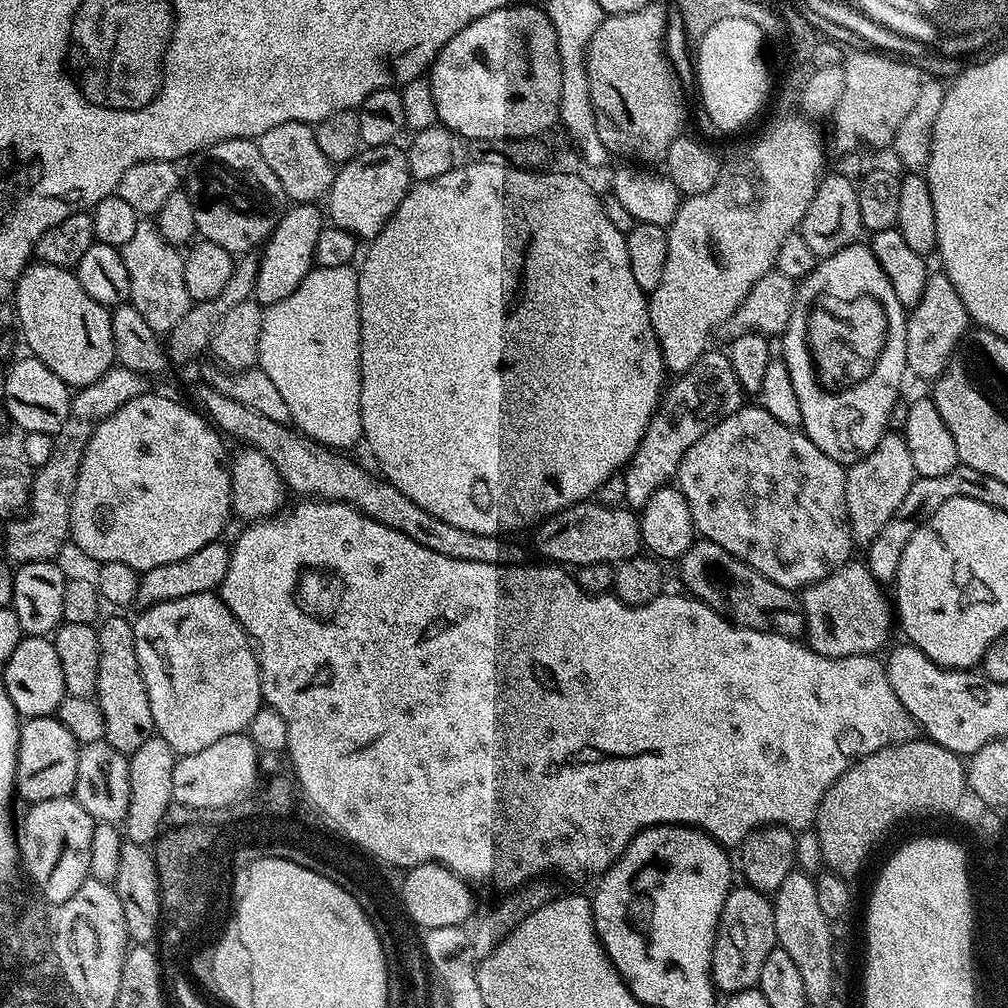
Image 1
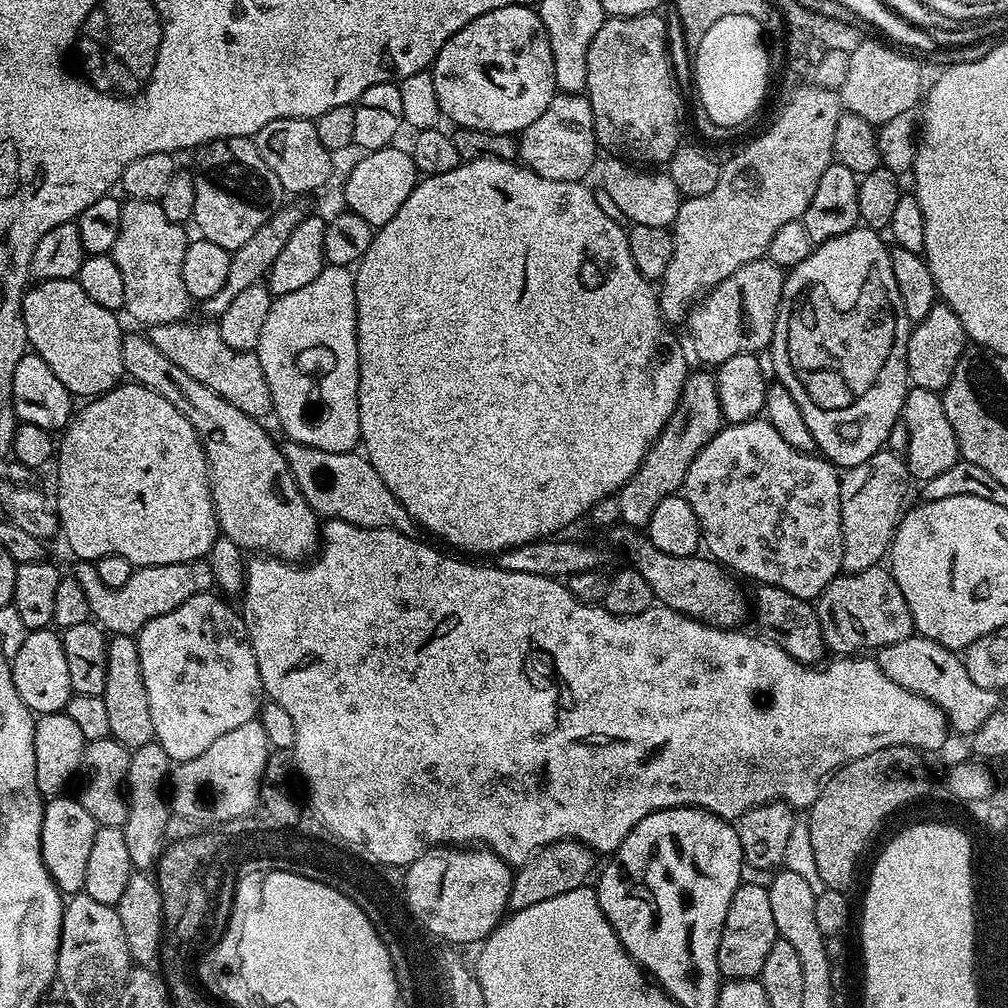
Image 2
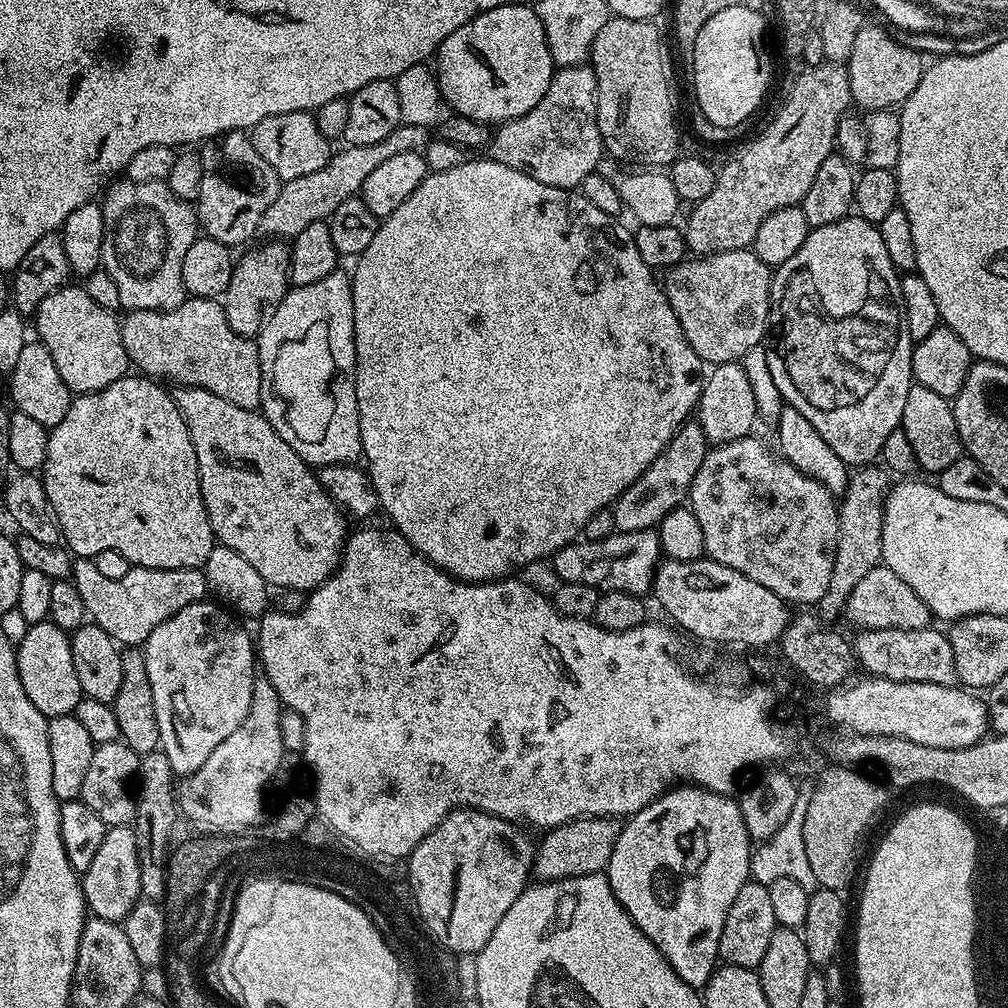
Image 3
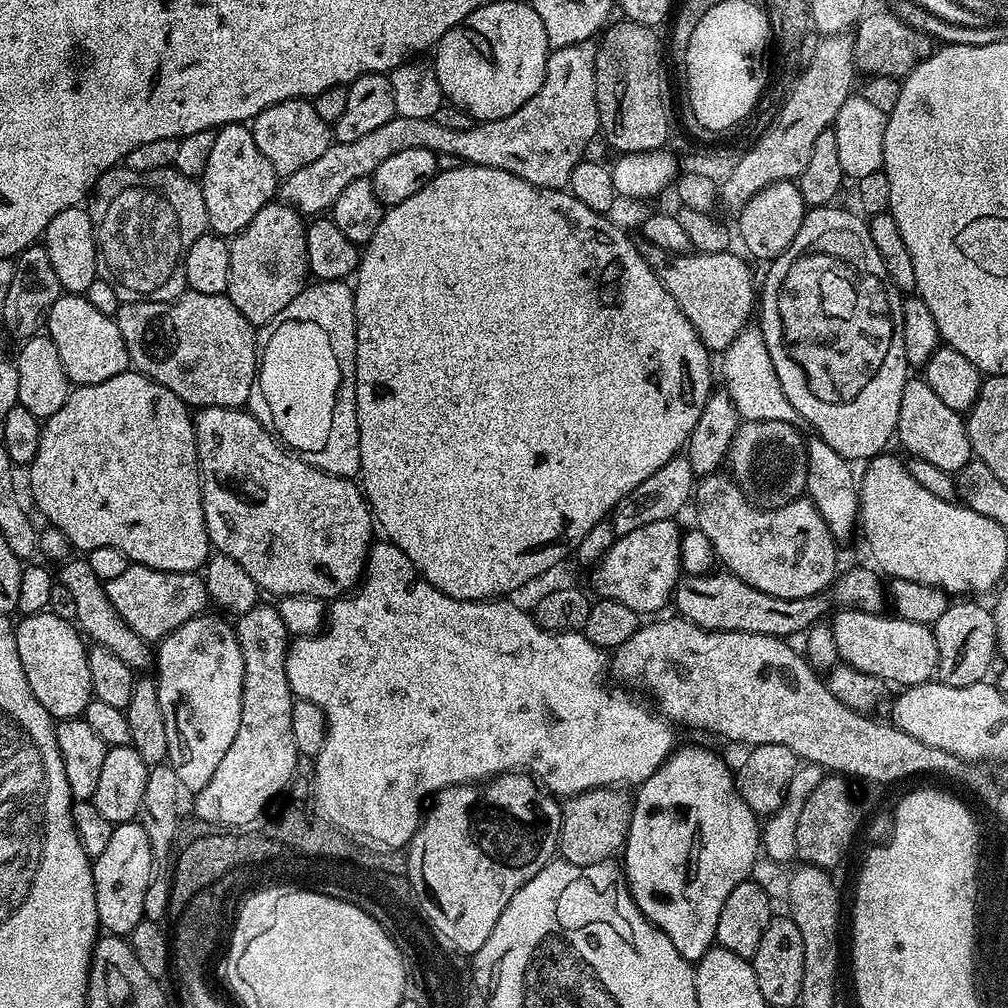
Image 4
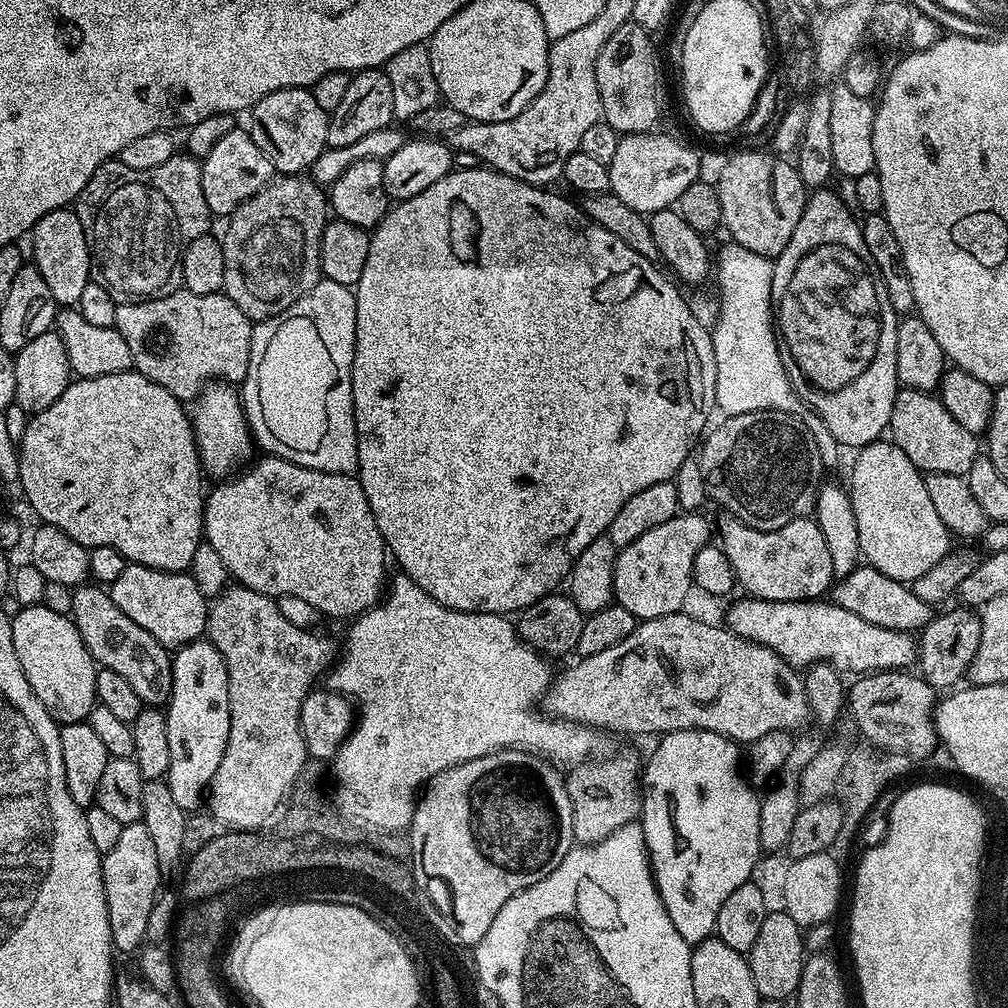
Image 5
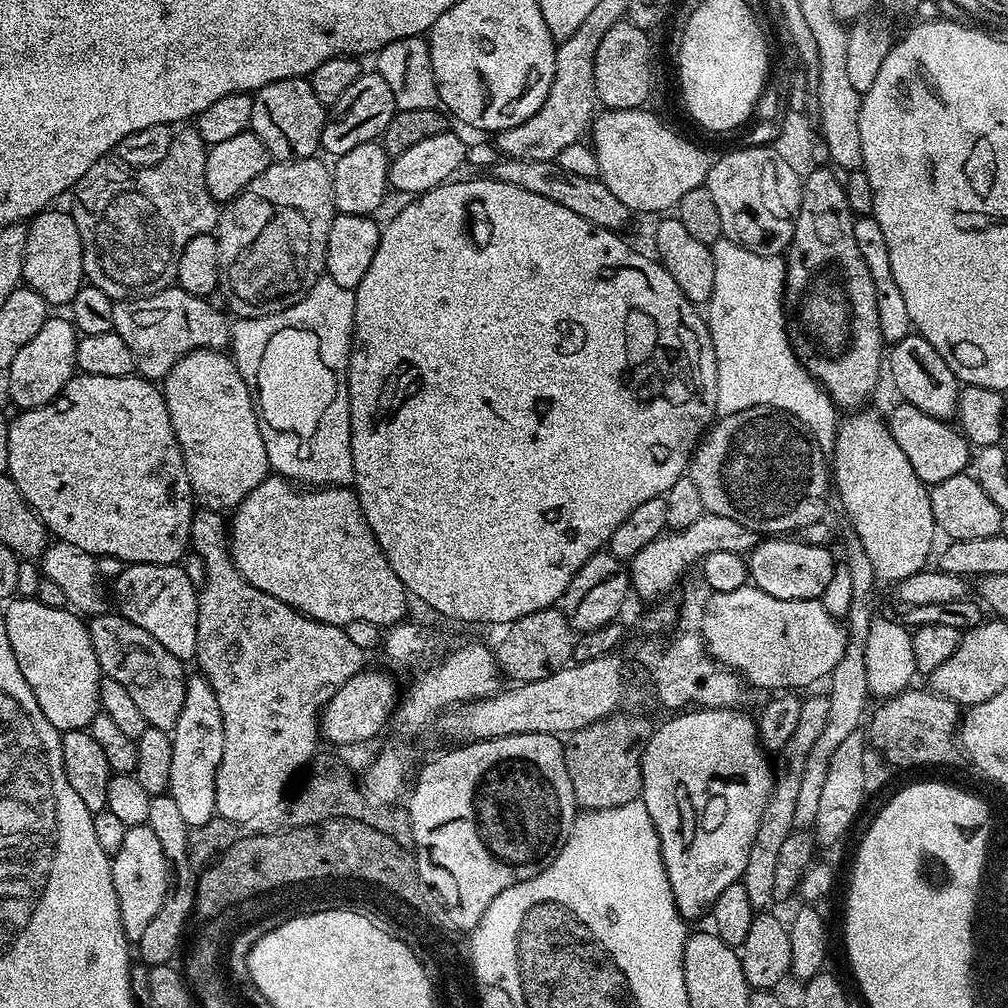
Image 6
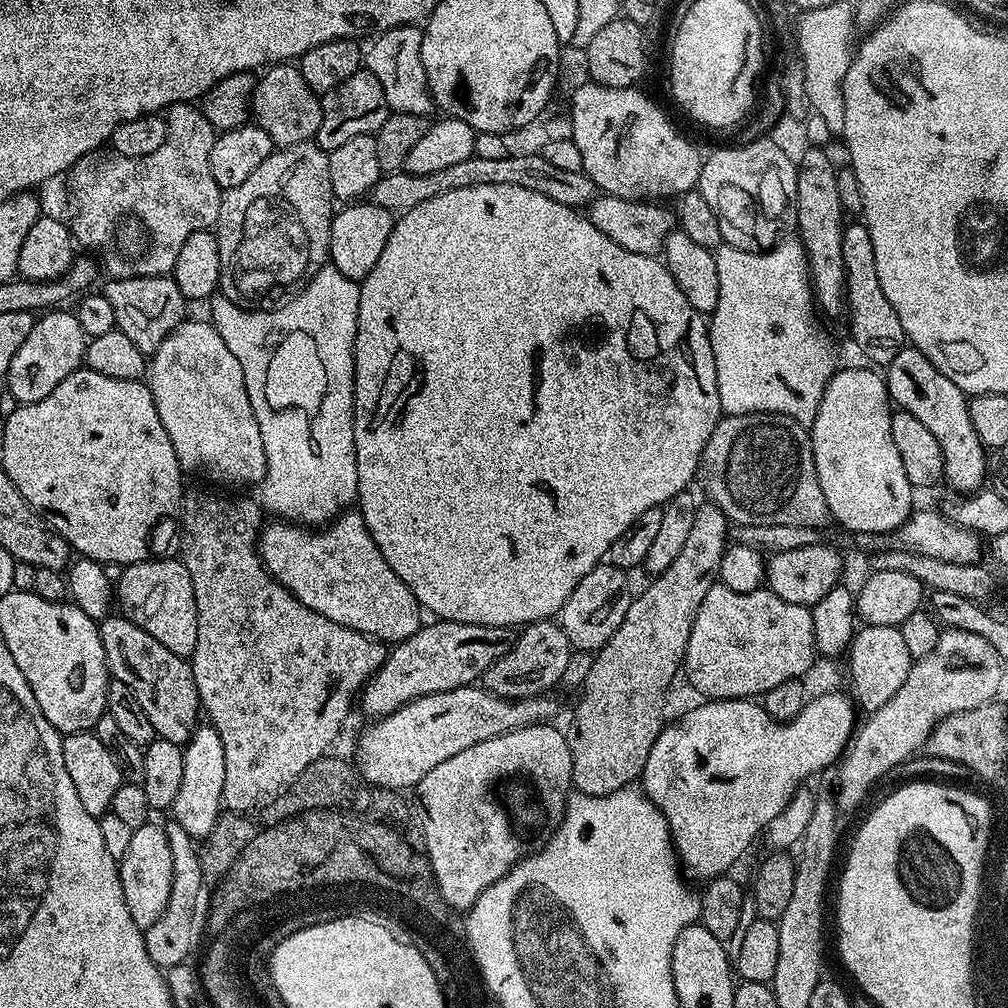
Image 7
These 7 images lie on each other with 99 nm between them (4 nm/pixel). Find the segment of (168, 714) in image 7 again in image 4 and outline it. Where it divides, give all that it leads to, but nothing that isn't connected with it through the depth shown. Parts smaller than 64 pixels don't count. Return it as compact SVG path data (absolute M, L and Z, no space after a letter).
M68 558L59 566L61 566L60 576L58 572L59 583L64 584L66 590L70 590L70 594L78 606L75 623L78 625L79 631L95 647L110 650L122 662L126 662L126 666L130 666L133 670L144 670L140 668L146 667L147 664L149 667L154 660L154 652L150 647L149 641L144 640L138 634L134 634L134 630L130 630L130 626L126 626L126 622L114 610L114 606L104 589L104 584L90 570L87 559L80 558L80 560L72 560L72 558Z

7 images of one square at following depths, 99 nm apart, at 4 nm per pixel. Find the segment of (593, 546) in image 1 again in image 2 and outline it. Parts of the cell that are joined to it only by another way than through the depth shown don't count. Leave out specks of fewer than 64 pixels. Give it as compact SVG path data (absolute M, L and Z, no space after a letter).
M616 526L611 529L612 540L628 555L627 563L650 582L653 597L663 607L673 608L676 612L686 614L695 620L701 620L715 628L739 629L744 619L750 616L750 600L735 584L737 581L721 565L703 555L675 556L665 554L648 541L643 531L627 526Z

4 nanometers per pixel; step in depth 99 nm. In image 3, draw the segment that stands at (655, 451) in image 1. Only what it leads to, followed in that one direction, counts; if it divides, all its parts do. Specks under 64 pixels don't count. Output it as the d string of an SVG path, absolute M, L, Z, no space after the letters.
M686 422L679 428L662 454L658 454L658 458L654 458L654 462L650 462L643 474L611 505L616 531L655 529L662 518L670 514L670 510L681 507L688 499L690 486L694 486L694 477L697 476L702 458L706 458L709 447L706 434L698 422Z

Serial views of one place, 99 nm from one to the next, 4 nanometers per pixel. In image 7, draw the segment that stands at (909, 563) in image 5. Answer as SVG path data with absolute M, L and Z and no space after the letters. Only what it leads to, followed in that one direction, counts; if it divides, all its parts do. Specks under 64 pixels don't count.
M871 367L844 368L833 372L826 390L822 394L822 402L816 411L814 422L810 425L810 435L814 466L817 468L818 483L826 498L831 519L842 527L854 532L895 533L903 526L914 511L912 495L914 489L910 478L906 478L906 470L902 467L902 458L894 446L894 438L890 434L890 422L894 405L888 399L888 385L885 377L880 376Z

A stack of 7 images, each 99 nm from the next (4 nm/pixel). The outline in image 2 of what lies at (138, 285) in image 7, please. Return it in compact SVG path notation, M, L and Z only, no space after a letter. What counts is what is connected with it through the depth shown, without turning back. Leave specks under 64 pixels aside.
M182 319L173 324L151 325L150 338L154 342L154 346L158 346L158 350L162 350L162 354L166 354L166 358L170 358L170 362L174 362L174 366L186 370L186 374L190 374L190 378L198 378L198 382L202 382L202 386L214 390L214 394L218 394L222 398L226 398L226 402L238 406L238 410L242 410L242 414L257 418L264 418L264 415L269 415L272 412L270 386L266 382L266 374L262 374L262 362L256 357L255 351L239 352L226 346L226 342L222 342L220 329L215 323L188 323L187 319Z

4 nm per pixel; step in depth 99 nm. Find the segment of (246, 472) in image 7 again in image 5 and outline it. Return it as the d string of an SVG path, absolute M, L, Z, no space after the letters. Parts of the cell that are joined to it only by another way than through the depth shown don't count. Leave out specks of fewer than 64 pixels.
M212 382L201 388L194 401L194 407L196 412L194 408L190 419L192 430L196 434L196 449L200 451L203 471L207 475L209 472L212 476L220 476L216 478L231 477L241 465L253 459L254 437L244 416L241 393L231 384Z

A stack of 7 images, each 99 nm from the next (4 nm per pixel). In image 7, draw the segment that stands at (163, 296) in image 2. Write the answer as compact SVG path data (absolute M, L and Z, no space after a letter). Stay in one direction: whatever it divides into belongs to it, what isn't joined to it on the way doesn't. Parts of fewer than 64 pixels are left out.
M192 102L173 104L167 109L166 119L166 142L162 142L154 154L103 156L105 153L100 150L87 152L66 173L68 196L72 199L70 227L75 243L92 254L104 252L98 260L111 279L168 276L174 262L178 262L178 250L182 250L186 238L195 232L211 229L218 218L222 189L218 182L214 182L214 174L210 174L210 150L214 150L217 129Z

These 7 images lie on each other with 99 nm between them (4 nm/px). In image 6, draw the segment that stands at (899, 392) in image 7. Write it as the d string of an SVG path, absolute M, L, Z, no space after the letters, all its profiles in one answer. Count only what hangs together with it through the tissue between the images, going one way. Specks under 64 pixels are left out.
M909 334L898 343L891 345L886 356L886 372L892 375L896 388L900 391L899 399L910 406L918 406L922 414L930 414L939 420L951 421L956 415L956 403L962 387L954 370L946 366L946 358L926 342L919 334Z

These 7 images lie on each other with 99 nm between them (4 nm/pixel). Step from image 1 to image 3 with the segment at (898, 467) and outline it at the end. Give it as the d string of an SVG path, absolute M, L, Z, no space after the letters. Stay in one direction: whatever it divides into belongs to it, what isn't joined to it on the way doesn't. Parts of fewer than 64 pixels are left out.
M860 466L849 475L846 490L838 500L840 521L838 550L834 554L834 574L830 574L830 586L818 605L818 615L824 622L836 619L839 621L843 617L844 607L854 586L858 586L862 577L870 574L870 570L881 563L882 518L884 499L888 497L889 487L889 473L880 466Z

